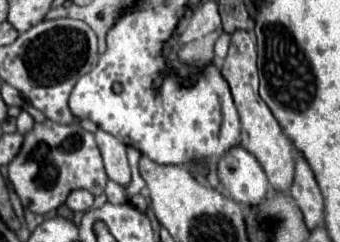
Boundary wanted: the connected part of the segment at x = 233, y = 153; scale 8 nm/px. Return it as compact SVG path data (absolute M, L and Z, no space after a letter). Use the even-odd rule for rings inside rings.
M232 146L218 162L218 178L226 192L242 204L258 204L268 190L268 178L252 152Z

